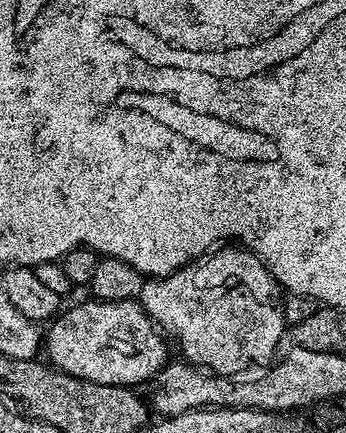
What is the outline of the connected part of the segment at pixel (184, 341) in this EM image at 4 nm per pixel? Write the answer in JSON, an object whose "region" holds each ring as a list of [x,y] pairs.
{"region":[[[224,245],[193,259],[174,273],[145,278],[138,302],[153,324],[173,344],[176,342],[180,346],[180,351],[184,354],[181,356],[187,362],[211,371],[214,375],[236,377],[239,376],[239,371],[246,370],[251,363],[260,363],[263,359],[270,358],[275,353],[276,346],[278,351],[285,338],[284,311],[276,300],[276,291],[278,292],[276,280],[265,274],[258,256],[240,245]]]}

